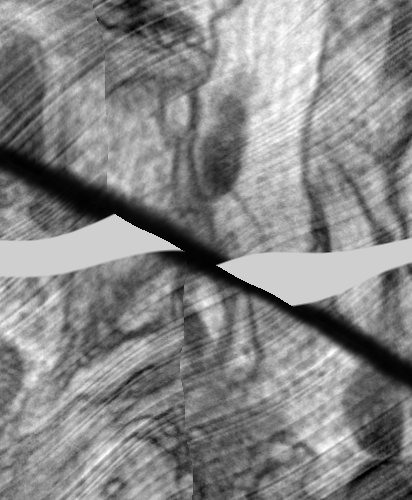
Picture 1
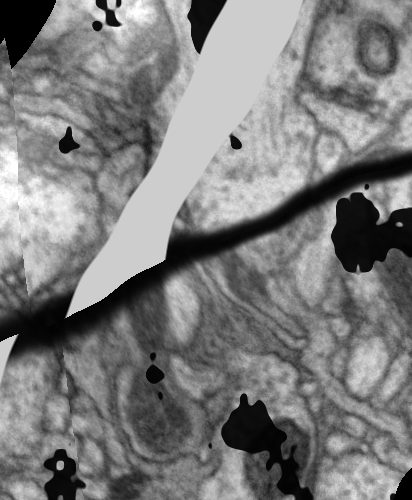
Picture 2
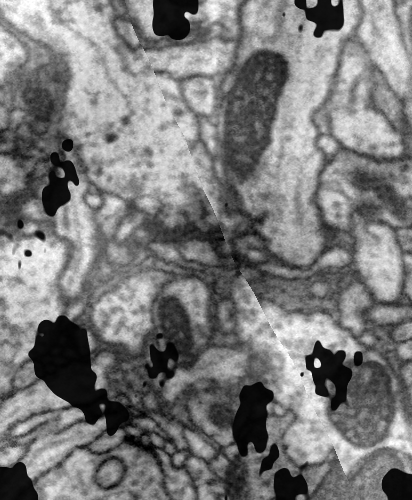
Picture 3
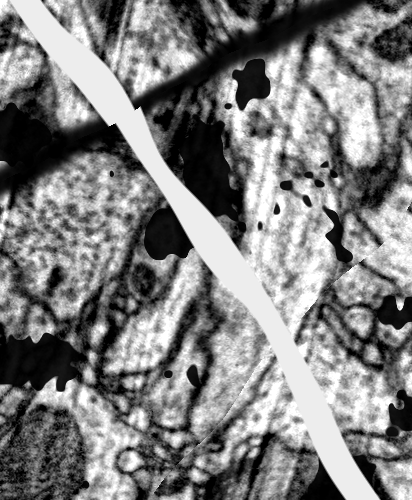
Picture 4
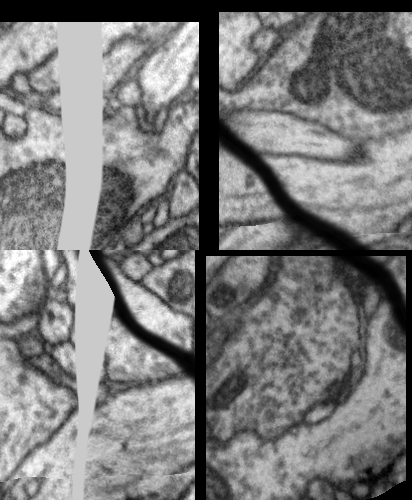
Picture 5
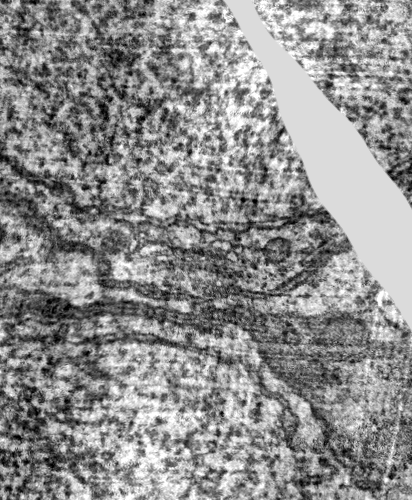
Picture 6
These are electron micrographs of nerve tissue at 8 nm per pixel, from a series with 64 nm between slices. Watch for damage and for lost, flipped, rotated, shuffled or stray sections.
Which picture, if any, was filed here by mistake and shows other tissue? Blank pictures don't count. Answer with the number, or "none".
6

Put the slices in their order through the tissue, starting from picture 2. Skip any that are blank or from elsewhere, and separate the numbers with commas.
2, 3, 1, 4, 5

